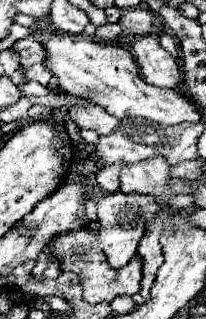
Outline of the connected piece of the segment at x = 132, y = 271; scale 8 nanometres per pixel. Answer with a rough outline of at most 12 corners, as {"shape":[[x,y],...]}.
{"shape":[[86,229],[56,237],[62,271],[80,273],[84,301],[140,291],[142,259],[112,269]]}

